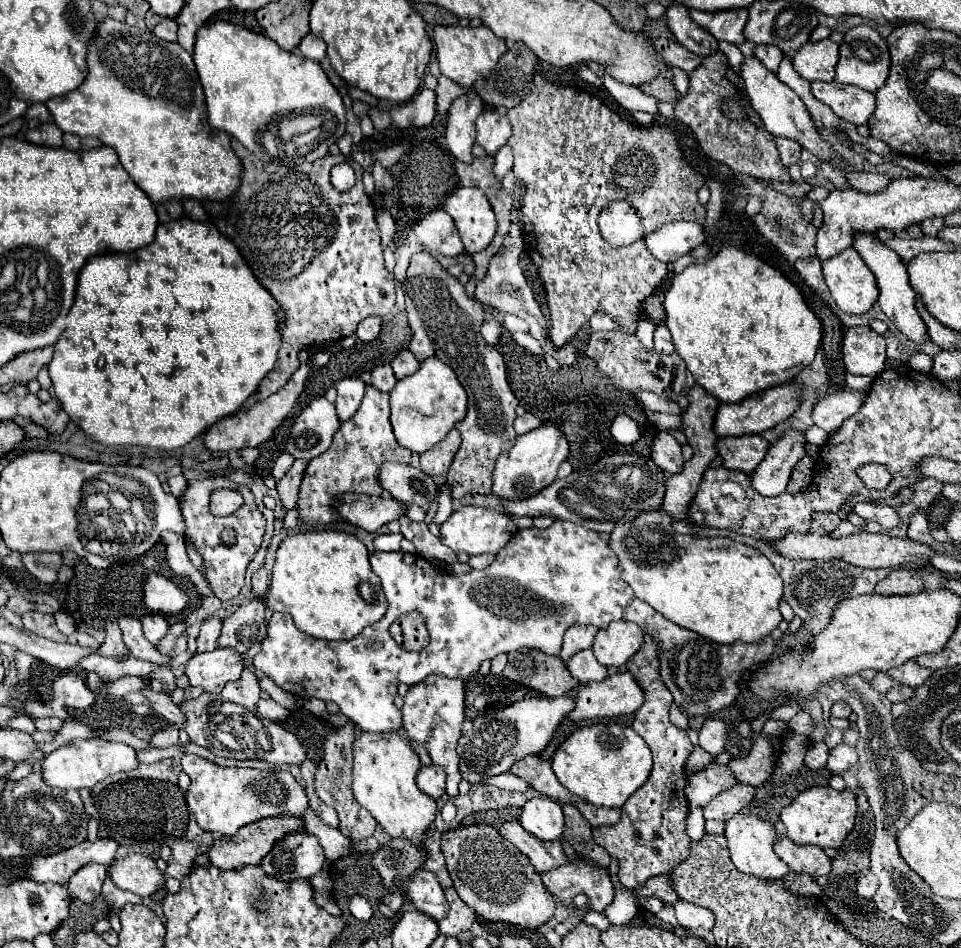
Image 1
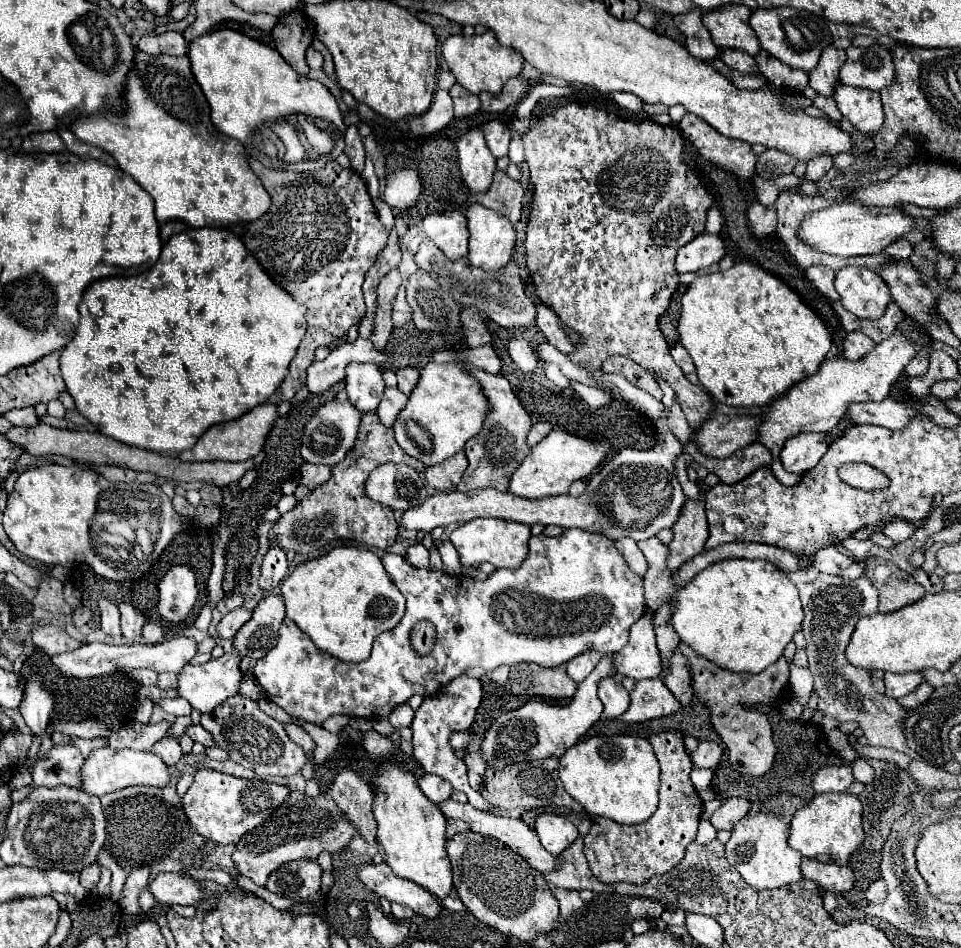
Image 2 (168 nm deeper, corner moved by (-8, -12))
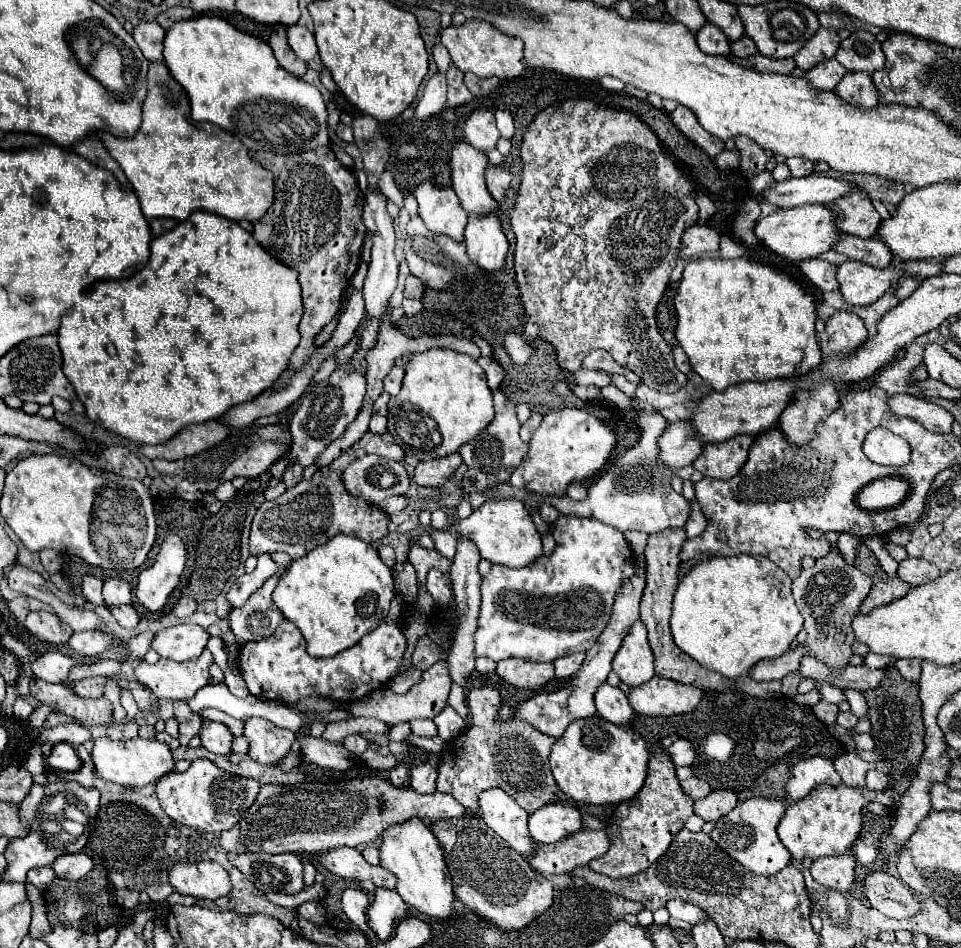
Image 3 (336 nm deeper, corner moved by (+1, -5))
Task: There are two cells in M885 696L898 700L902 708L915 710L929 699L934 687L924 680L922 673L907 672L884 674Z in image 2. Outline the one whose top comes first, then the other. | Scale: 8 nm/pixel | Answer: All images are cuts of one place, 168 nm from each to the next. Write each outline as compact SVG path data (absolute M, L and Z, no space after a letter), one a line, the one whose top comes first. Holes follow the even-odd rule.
M885 672L884 677L885 696L895 700L912 693L924 681L922 673L918 672Z
M926 680L922 681L916 690L912 691L912 693L908 693L903 697L898 699L898 702L902 708L910 708L910 710L915 710L916 707L922 705L923 702L929 699L931 693L933 693L934 687L930 685Z

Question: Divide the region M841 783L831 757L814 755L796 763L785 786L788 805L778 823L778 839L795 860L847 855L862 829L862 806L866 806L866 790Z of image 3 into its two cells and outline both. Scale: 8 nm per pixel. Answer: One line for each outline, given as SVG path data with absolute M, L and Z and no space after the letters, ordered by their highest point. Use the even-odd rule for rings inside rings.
M814 755L796 763L785 786L786 800L799 801L807 797L815 786L838 786L841 783L840 775L834 768L831 757Z
M842 783L838 786L818 785L811 793L808 793L807 797L801 798L799 801L788 802L786 813L778 823L777 833L778 839L795 860L803 861L807 857L814 861L822 857L842 856L849 853L852 843L861 832L863 826L861 812L864 810L862 806L867 804L866 790L858 789L844 786Z

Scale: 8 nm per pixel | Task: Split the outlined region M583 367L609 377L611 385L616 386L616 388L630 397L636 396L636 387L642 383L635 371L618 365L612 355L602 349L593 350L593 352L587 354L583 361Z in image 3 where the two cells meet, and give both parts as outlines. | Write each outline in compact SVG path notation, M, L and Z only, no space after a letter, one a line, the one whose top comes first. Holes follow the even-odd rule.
M602 349L593 350L593 352L587 354L583 361L583 367L585 367L585 369L592 369L595 371L602 370L610 374L625 376L629 382L635 385L642 383L642 380L637 376L635 371L618 365L618 363L614 361L614 358L612 358L612 355Z
M598 370L597 373L600 373L600 375L605 375L605 377L609 377L610 384L616 386L616 388L624 392L624 394L627 394L627 396L636 396L635 392L637 385L632 384L632 382L629 382L629 380L625 378L625 376L618 374L610 374L607 373L607 371L602 370Z

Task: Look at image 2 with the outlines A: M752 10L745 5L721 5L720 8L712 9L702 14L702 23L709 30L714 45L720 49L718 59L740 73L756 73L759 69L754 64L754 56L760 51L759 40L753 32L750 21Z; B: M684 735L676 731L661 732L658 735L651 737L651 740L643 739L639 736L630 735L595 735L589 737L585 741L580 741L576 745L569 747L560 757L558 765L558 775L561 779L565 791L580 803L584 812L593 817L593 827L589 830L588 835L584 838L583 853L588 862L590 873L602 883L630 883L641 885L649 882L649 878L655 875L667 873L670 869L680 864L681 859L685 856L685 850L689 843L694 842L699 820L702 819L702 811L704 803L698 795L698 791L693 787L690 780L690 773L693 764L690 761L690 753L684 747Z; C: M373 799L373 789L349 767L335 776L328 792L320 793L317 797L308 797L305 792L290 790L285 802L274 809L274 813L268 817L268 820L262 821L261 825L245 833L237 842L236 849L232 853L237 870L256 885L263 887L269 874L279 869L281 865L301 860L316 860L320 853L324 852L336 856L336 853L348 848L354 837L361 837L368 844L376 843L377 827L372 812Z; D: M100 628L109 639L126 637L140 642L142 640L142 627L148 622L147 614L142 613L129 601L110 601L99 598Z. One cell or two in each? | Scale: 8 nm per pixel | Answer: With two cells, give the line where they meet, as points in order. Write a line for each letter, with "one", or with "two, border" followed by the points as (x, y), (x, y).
A: two, border (720, 49), (724, 46), (738, 48), (753, 56)
B: two, border (650, 740), (659, 766), (655, 810), (645, 820), (636, 823), (593, 817)
C: two, border (328, 791), (330, 797), (358, 830), (360, 836)
D: two, border (117, 601), (120, 633), (122, 635)

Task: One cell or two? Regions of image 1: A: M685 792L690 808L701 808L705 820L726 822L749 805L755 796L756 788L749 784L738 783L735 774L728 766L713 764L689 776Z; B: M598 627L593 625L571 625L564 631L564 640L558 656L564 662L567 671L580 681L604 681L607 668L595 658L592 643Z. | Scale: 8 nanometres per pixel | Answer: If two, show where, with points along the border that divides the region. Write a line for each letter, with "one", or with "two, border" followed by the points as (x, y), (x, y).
A: two, border (737, 782), (733, 786), (719, 792), (703, 809)
B: two, border (591, 647), (588, 646), (577, 650), (567, 660), (563, 661)

